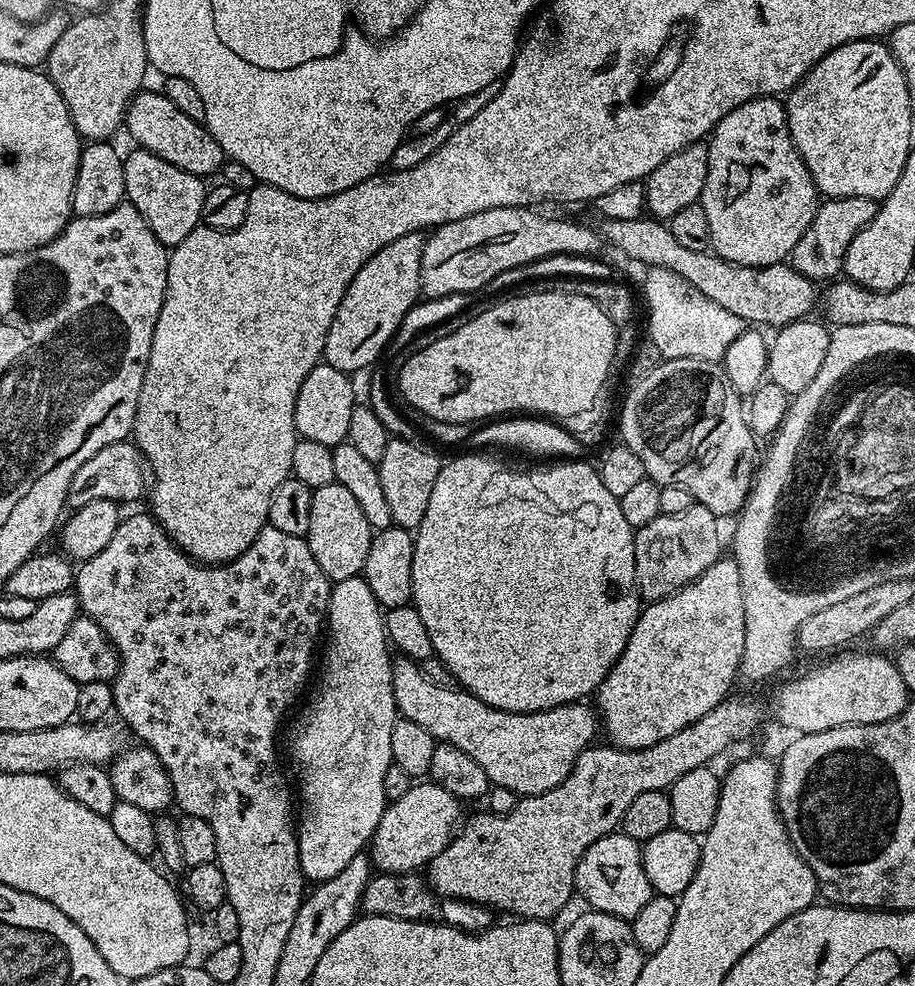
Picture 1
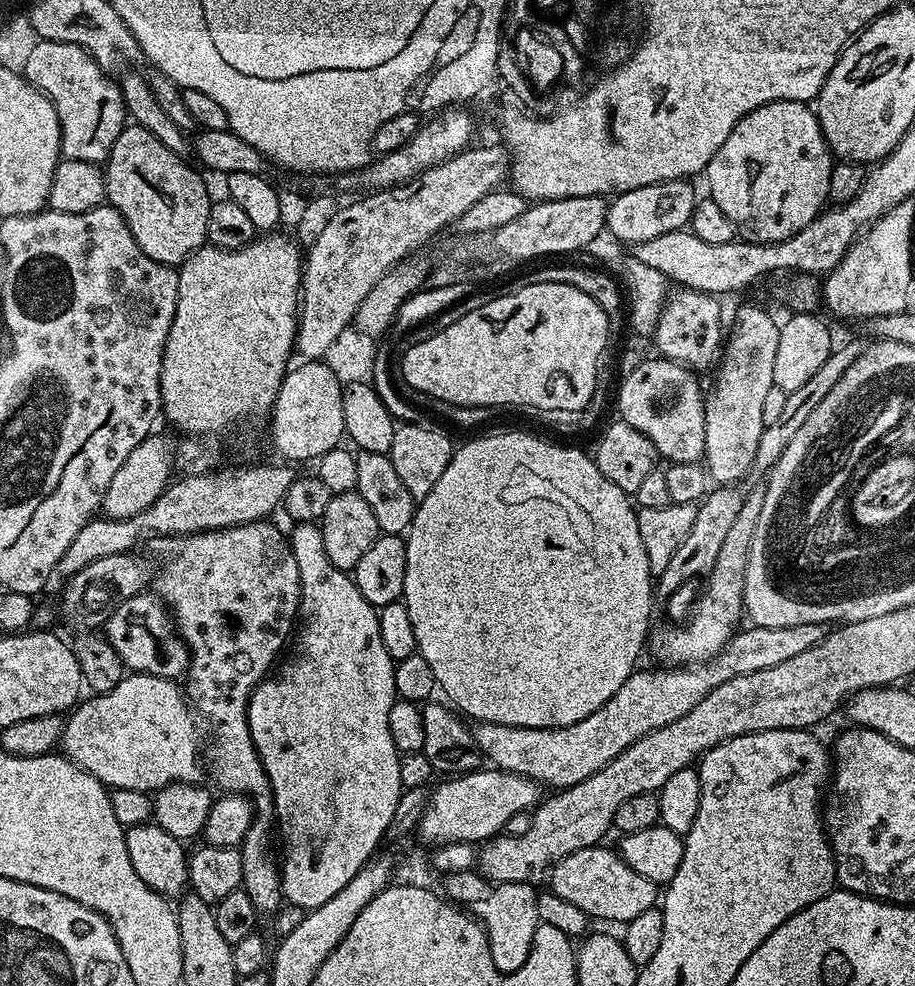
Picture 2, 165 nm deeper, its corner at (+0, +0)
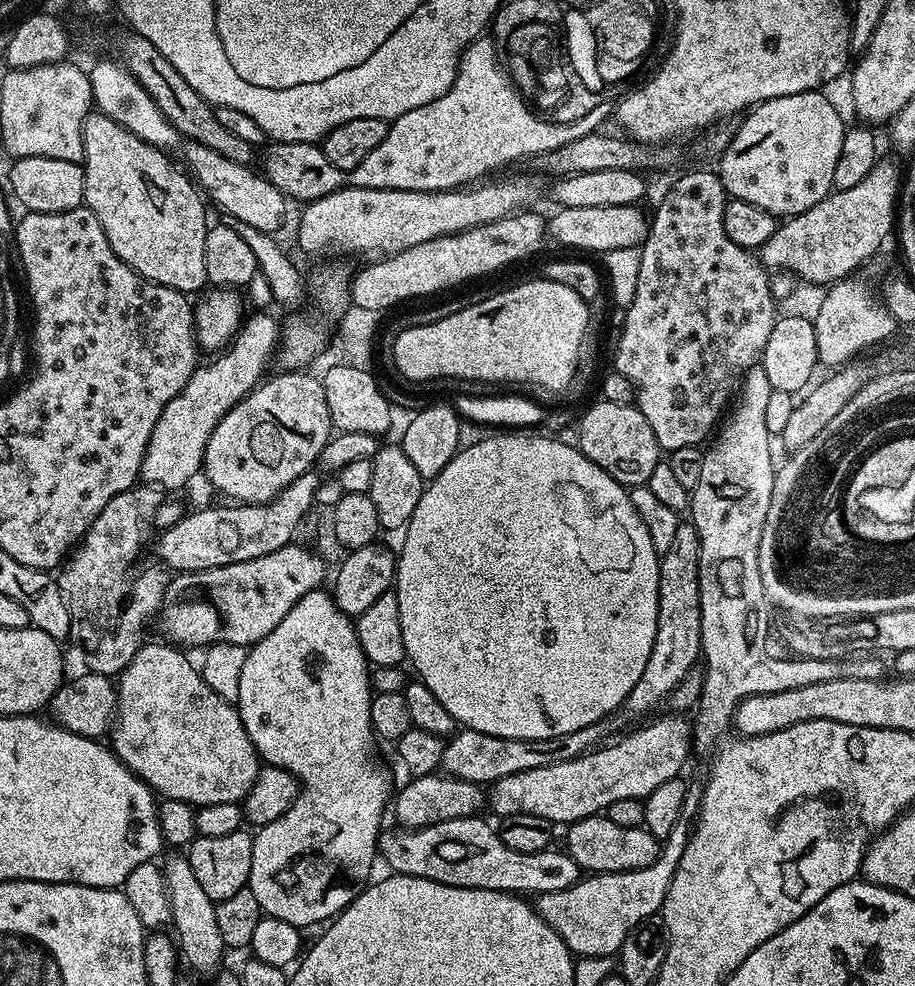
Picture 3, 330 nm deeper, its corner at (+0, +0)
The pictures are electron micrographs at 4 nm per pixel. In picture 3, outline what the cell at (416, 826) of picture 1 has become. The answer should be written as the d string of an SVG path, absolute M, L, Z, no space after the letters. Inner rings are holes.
M672 714L676 716L664 716L661 720L656 720L653 724L648 724L645 728L640 728L637 732L632 732L629 736L621 738L617 744L609 743L607 746L597 747L595 750L587 752L584 756L579 756L573 760L566 762L558 762L554 766L538 766L538 770L522 770L522 774L510 774L510 778L502 778L496 784L491 785L486 792L486 804L489 809L493 808L497 812L497 817L503 818L510 815L537 815L538 818L544 818L553 826L567 826L578 822L582 818L590 818L591 816L599 816L614 802L620 801L622 798L634 798L635 800L643 800L644 797L656 789L657 786L662 786L662 782L670 782L677 779L681 775L680 771L684 768L684 763L688 760L688 755L694 752L694 741L692 738L692 724L689 721L684 721L680 714Z

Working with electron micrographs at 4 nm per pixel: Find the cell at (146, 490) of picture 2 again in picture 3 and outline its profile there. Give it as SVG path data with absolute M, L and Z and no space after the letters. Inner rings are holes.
M251 316L241 323L232 343L213 355L209 364L201 363L190 382L186 382L186 386L166 402L166 410L162 410L158 426L154 426L154 434L150 434L150 442L142 458L140 480L143 483L155 484L161 490L180 488L190 483L196 472L198 476L204 467L206 442L210 442L214 426L218 426L221 418L265 379L264 371L268 364L270 368L273 363L280 343L281 325L278 320L276 324L272 316Z

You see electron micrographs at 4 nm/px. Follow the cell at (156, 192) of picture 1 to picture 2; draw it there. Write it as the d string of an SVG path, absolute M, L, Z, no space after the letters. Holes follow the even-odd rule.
M132 122L118 134L103 165L107 203L122 214L134 242L159 264L183 264L193 252L205 247L208 239L206 218L210 218L213 197L208 196L203 178L186 160Z

